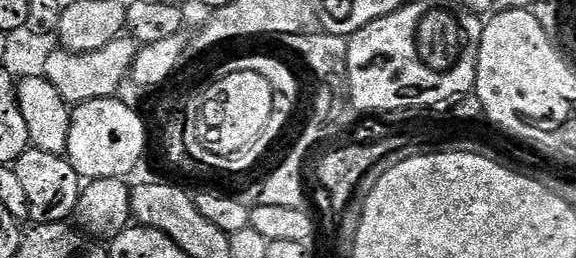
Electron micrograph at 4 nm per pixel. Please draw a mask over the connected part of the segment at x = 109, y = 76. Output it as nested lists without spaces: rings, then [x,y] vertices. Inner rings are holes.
[[[127,35],[114,38],[110,43],[106,43],[106,47],[98,47],[98,51],[69,53],[67,49],[59,47],[49,55],[43,77],[72,107],[94,99],[116,97],[120,84],[129,80],[137,48],[137,42]]]

